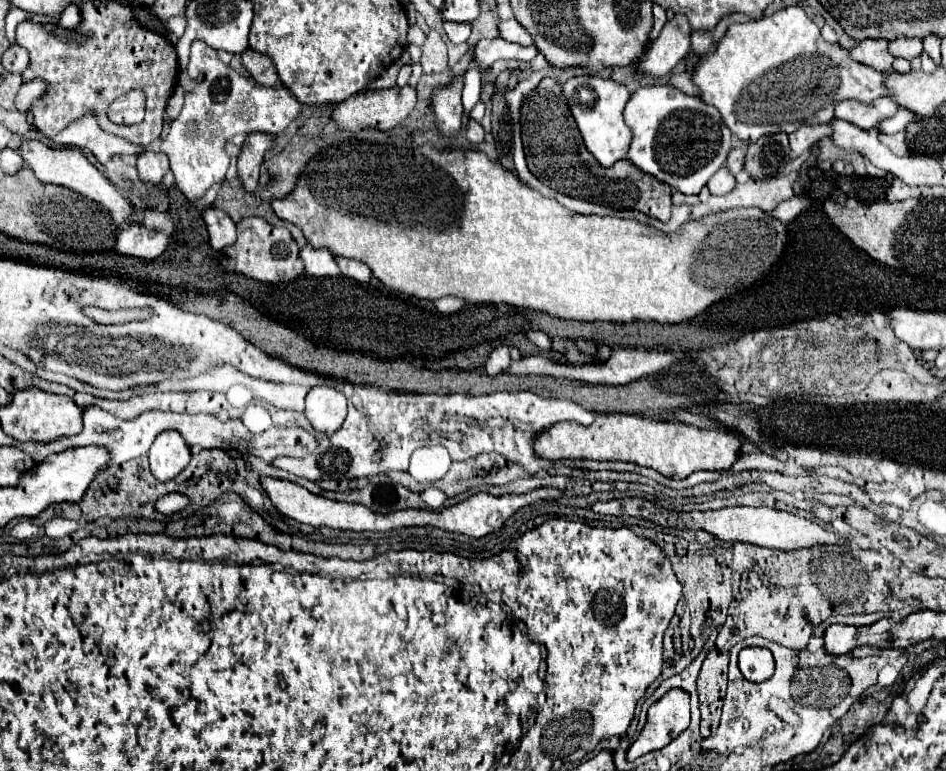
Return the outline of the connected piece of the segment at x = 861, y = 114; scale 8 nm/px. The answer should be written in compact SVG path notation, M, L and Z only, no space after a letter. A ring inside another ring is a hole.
M881 97L871 103L859 103L853 99L845 99L835 105L835 119L849 121L861 129L873 129L879 123L879 119L891 117L897 109L899 105L889 97Z

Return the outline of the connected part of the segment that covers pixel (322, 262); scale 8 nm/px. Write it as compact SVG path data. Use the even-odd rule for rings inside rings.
M307 245L305 249L301 249L301 259L303 259L305 271L309 275L315 275L315 277L335 277L335 275L339 275L335 255L325 247L315 249L315 247Z

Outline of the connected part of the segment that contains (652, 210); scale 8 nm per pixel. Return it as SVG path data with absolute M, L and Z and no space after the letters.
M545 77L527 97L523 107L523 147L527 153L529 171L539 181L547 183L547 187L563 195L615 209L641 211L659 221L669 219L673 189L667 187L667 183L643 173L627 159L615 163L609 169L603 169L597 161L591 159L571 115L567 97L563 95L561 83L553 77Z

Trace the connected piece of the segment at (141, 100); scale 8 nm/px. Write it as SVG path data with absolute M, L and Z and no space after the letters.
M129 91L111 103L109 119L117 125L133 125L140 123L145 115L146 97L141 91Z

